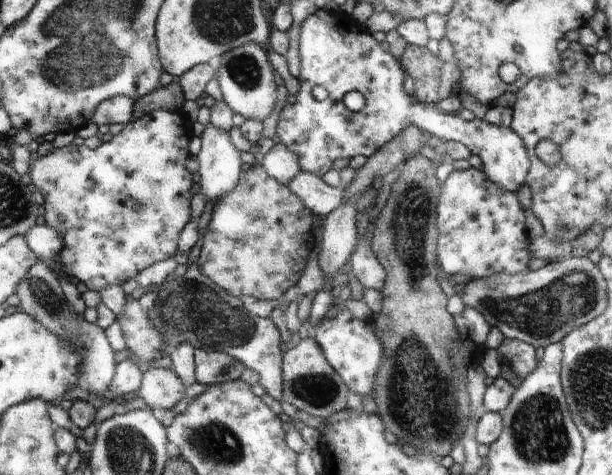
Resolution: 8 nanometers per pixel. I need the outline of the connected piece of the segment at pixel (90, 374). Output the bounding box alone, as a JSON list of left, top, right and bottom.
[17,260,114,401]

